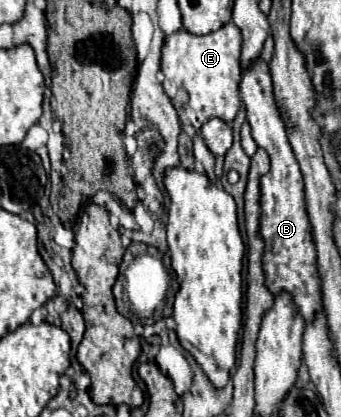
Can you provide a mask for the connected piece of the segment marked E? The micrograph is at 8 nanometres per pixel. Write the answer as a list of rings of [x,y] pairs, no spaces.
[[[227,22],[215,32],[209,34],[189,34],[187,30],[177,30],[165,38],[161,48],[161,72],[163,72],[163,88],[167,96],[173,100],[177,96],[177,88],[187,92],[187,102],[177,110],[179,120],[183,124],[191,124],[201,128],[203,122],[217,116],[225,122],[231,122],[239,108],[239,82],[241,82],[241,30],[233,22]]]

